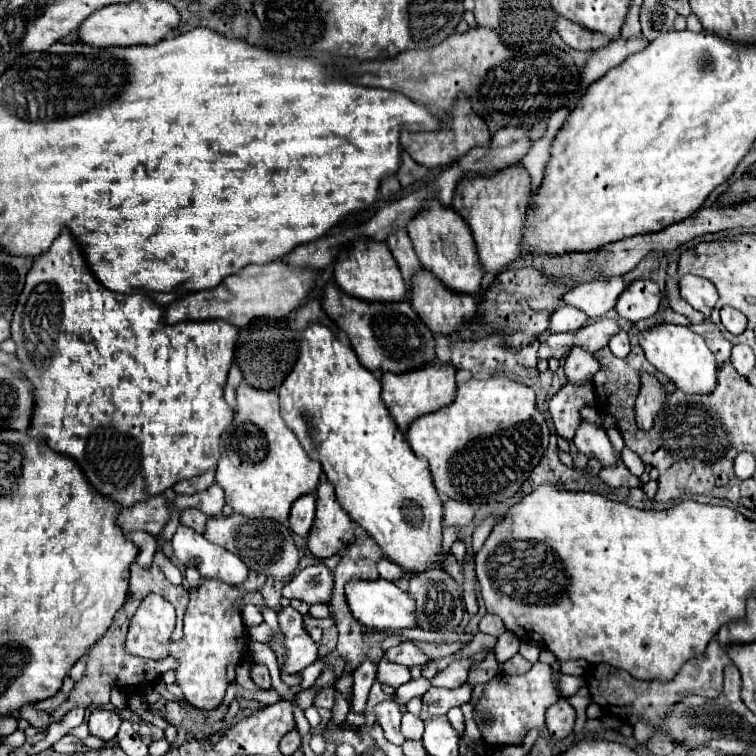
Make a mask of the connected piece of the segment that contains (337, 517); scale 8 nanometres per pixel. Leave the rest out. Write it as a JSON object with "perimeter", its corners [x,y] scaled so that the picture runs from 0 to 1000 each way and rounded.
{"perimeter":[[[429,638],[418,648],[418,688],[405,709],[405,722],[415,738],[437,738],[468,714],[468,698],[460,680],[444,664],[442,643]]]}

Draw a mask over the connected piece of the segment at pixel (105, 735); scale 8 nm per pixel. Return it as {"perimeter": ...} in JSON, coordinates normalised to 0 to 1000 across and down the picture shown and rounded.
{"perimeter":[[[124,939],[119,944],[116,963],[119,963],[122,974],[143,981],[143,979],[148,979],[156,971],[159,947],[156,947],[153,939]]]}

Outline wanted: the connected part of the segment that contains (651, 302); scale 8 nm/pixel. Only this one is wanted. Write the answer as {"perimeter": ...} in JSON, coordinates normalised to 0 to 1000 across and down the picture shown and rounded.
{"perimeter":[[[857,368],[839,370],[839,376],[833,376],[833,381],[825,381],[823,392],[817,392],[812,410],[823,421],[841,429],[870,413],[873,394],[876,394],[873,381],[862,370],[857,370]]]}

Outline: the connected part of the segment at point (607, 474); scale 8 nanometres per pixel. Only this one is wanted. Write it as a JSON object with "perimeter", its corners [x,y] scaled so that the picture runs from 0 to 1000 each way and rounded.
{"perimeter":[[[823,610],[819,611],[819,615],[796,619],[794,622],[794,632],[810,646],[817,646],[817,643],[847,643],[847,635],[828,619]]]}

